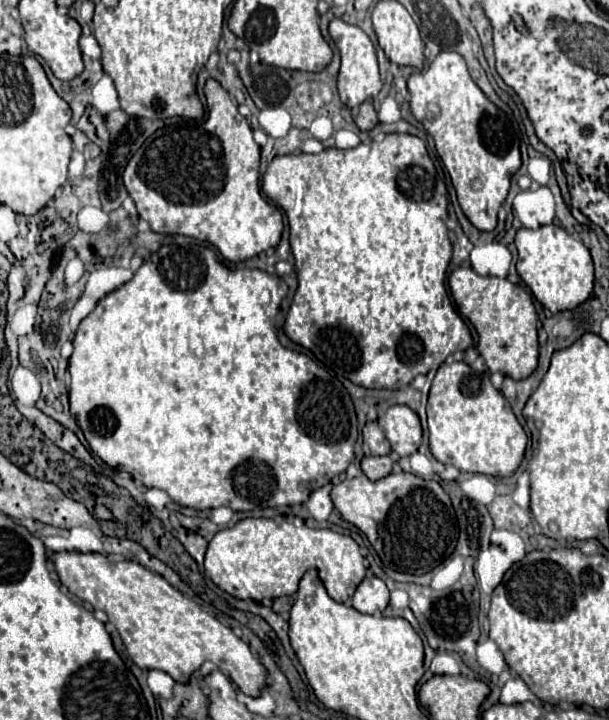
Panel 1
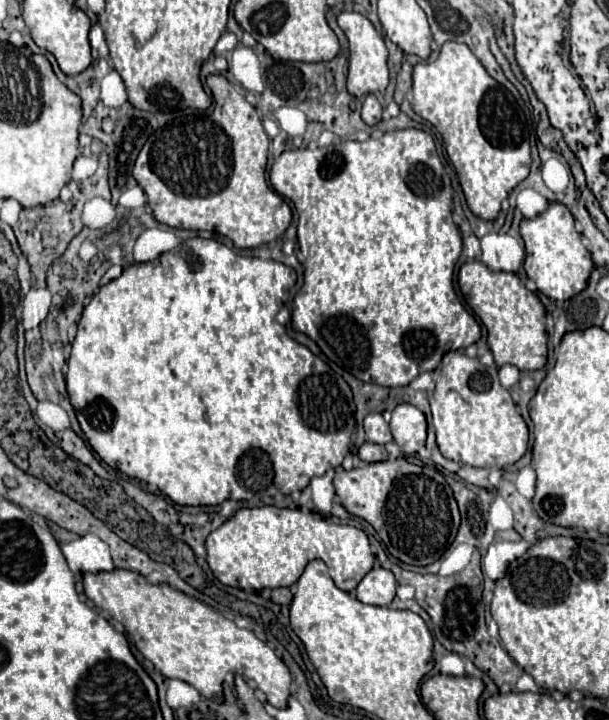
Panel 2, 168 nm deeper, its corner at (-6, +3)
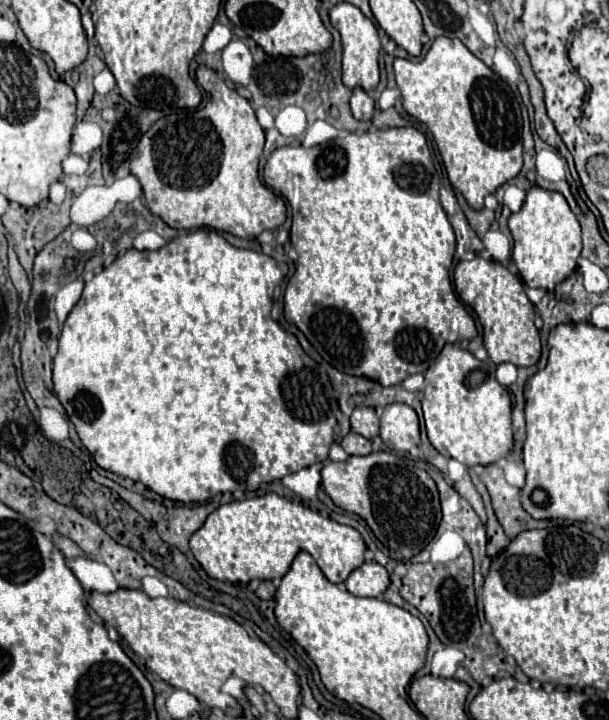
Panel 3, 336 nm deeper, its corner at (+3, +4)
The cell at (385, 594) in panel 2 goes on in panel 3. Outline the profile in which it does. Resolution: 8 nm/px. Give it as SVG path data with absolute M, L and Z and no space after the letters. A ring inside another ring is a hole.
M376 561L362 563L346 579L346 589L358 597L380 597L388 585L388 571Z

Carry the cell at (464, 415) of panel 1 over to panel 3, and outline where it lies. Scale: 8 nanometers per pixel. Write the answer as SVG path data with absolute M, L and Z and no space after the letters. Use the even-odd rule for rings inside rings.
M448 343L442 353L430 363L424 375L426 389L422 397L422 409L427 436L436 451L446 457L458 459L470 467L490 465L506 457L514 445L512 439L512 401L508 391L496 381L496 365L492 361L480 361L470 351Z

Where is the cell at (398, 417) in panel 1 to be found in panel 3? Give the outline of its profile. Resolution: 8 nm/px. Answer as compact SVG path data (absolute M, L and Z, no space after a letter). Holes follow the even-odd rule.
M392 403L384 407L380 417L380 438L391 451L410 453L412 459L420 459L420 425L416 411L404 403Z

